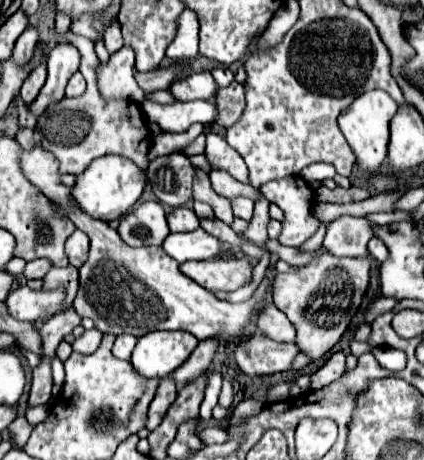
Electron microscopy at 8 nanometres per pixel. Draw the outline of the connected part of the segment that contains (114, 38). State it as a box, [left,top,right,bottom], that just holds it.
[104,17,124,53]

